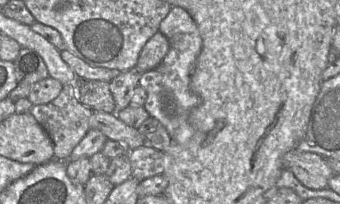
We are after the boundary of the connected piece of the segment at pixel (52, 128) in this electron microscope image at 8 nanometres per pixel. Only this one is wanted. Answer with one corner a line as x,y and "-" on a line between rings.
74,83
63,85
61,93
51,102
33,105
29,113
51,138
54,146
54,159
66,162
73,149
90,129
89,122
93,111
80,102

